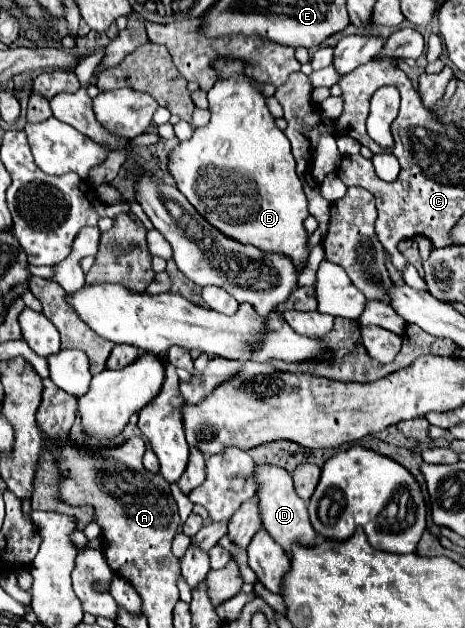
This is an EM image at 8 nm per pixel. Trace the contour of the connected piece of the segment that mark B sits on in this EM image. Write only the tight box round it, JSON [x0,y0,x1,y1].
[170,59,308,269]

